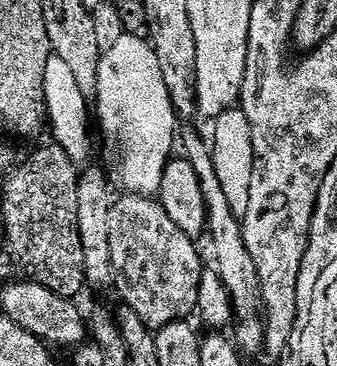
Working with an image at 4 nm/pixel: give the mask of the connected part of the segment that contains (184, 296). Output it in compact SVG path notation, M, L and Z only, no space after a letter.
M130 193L123 197L124 199L116 198L109 221L109 249L113 249L113 265L118 282L123 282L123 288L119 291L122 302L129 309L133 309L137 317L141 317L146 327L152 329L191 317L187 315L194 316L199 306L199 286L205 270L205 264L199 260L199 251L195 248L196 240L191 239L173 223L158 198Z

